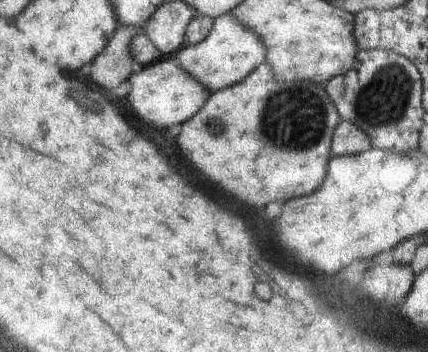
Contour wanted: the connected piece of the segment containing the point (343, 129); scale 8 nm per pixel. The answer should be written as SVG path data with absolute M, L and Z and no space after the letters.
M341 122L334 135L332 155L348 156L363 153L371 147L368 135L362 128L351 122Z

